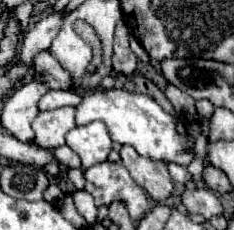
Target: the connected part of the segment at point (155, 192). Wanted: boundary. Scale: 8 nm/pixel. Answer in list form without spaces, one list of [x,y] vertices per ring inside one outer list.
[[[124,145],[120,149],[120,157],[124,167],[130,171],[132,179],[148,191],[148,195],[154,201],[166,201],[172,195],[174,183],[168,173],[168,167],[164,161],[154,161],[148,157],[142,157],[134,147]]]

